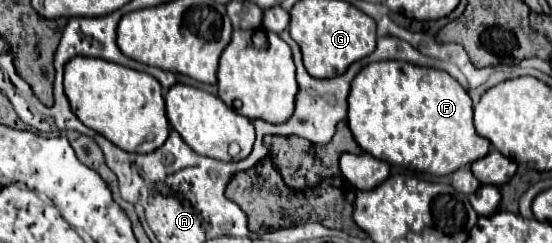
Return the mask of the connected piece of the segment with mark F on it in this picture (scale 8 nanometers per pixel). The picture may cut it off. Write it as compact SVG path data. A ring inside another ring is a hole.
M379 61L363 67L351 83L349 91L349 129L359 147L391 165L429 175L449 175L465 167L489 151L489 141L477 135L473 127L473 103L467 91L445 71L419 67L405 61Z

